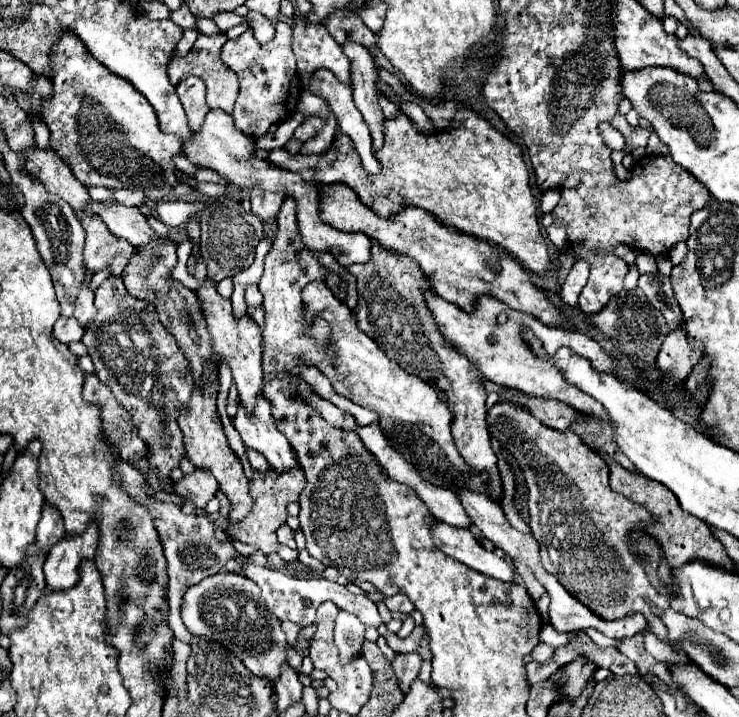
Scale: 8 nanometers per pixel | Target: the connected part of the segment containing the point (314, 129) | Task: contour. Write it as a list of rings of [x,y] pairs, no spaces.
[[[309,117],[295,130],[293,138],[303,143],[312,138],[325,124],[319,117]]]

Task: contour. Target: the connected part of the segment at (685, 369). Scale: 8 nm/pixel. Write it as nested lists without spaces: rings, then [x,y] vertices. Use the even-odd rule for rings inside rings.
[[[676,329],[670,331],[670,335],[664,339],[656,359],[656,367],[660,369],[664,381],[682,383],[690,375],[694,365],[702,359],[700,353],[700,349],[690,347],[684,329]]]

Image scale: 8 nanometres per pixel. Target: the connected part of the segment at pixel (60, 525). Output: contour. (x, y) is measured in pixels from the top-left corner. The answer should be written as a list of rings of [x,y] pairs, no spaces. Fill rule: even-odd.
[[[44,501],[42,507],[42,519],[38,523],[38,545],[48,551],[54,543],[58,543],[64,537],[64,519],[60,515],[60,511],[56,511],[52,505],[48,505],[48,501]]]

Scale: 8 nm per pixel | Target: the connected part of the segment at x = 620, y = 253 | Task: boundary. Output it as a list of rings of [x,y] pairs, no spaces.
[[[616,245],[616,247],[612,247],[612,253],[614,253],[616,257],[620,257],[620,259],[624,259],[628,265],[634,263],[637,257],[636,249],[632,249],[632,247],[628,247],[628,245]]]

